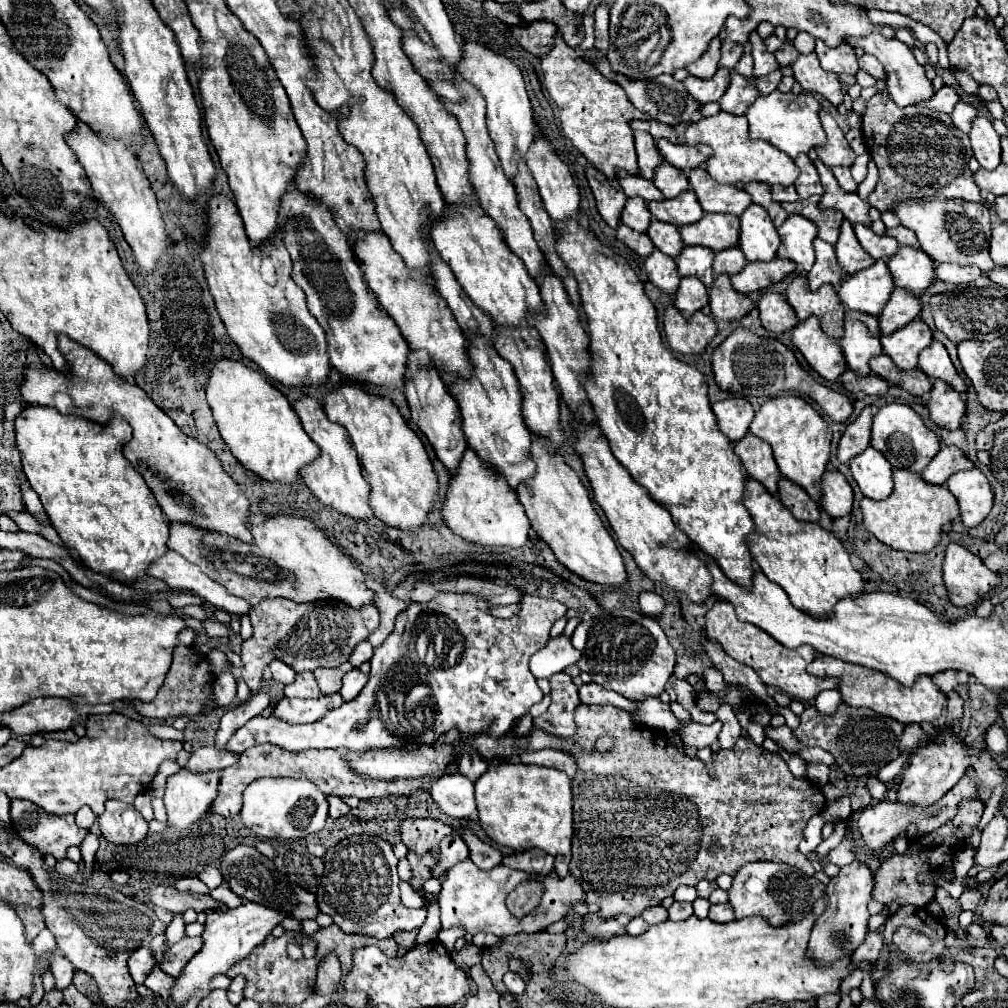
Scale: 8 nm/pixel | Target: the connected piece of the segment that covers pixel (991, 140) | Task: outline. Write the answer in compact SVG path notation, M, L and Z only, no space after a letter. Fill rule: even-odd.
M977 116L973 120L969 138L973 154L981 164L981 168L995 170L1001 164L1001 146L999 146L999 134L991 126L991 120L985 116Z

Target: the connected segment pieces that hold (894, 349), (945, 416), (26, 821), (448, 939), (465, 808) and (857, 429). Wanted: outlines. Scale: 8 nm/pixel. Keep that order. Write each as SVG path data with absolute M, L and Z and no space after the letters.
M915 318L907 326L895 330L889 336L881 336L881 346L883 352L895 360L895 364L901 370L913 370L917 368L917 356L923 348L931 344L931 330L929 326L921 320Z
M933 380L927 410L931 422L935 422L941 428L955 430L961 426L961 416L965 414L965 402L949 384L945 384L943 380Z
M23 800L11 802L11 822L25 842L35 844L43 854L51 854L57 860L65 858L65 850L79 846L89 834L89 830L75 824L75 814L51 816Z
M441 930L439 932L439 940L443 942L443 946L451 952L455 948L457 938L463 938L463 930Z
M447 774L447 778L439 778L439 782L433 782L431 796L447 816L469 820L477 818L473 786L475 782L463 774Z
M865 406L863 412L857 416L857 420L853 420L845 428L845 432L843 432L841 440L839 440L839 446L837 446L837 458L839 458L839 462L847 464L853 456L861 454L869 446L871 418L873 418L871 408Z

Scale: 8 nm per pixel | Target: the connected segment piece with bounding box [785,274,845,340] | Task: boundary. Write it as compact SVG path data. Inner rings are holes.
M797 274L785 290L787 302L797 312L799 320L809 316L817 316L821 322L821 330L829 336L839 340L843 336L843 314L845 306L841 306L835 286L823 284L817 292L811 292L807 286L807 278Z

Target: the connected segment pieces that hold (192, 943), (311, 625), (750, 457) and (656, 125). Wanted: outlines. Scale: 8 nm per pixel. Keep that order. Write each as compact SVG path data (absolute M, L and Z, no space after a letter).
M181 938L179 942L175 942L173 946L169 946L165 952L163 952L163 960L159 964L159 968L173 976L179 974L179 970L193 958L193 954L199 950L201 946L201 938Z
M285 598L264 599L251 608L249 618L255 626L255 634L243 642L241 660L243 666L233 666L221 650L209 654L209 664L215 676L221 670L229 670L235 680L243 680L251 692L261 690L263 672L273 660L283 660L295 672L313 672L321 666L341 666L347 662L355 646L371 632L379 628L379 610L375 606L363 606L363 610L353 610L343 602L311 602L295 604Z
M747 432L739 442L735 442L735 454L741 458L747 474L761 482L767 488L767 492L775 496L781 474L773 460L771 446Z
M631 120L631 122L629 122L629 126L631 126L633 130L637 130L637 128L639 128L639 130L649 132L655 140L665 138L665 140L669 140L669 142L677 142L677 136L675 136L673 126L661 124L661 122L657 122L657 120Z

